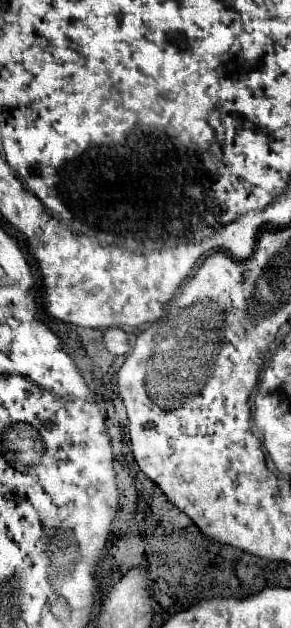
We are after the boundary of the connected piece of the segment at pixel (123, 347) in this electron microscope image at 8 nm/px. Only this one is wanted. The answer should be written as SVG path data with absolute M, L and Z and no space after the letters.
M109 328L103 336L103 344L105 344L107 352L113 356L121 356L121 354L129 352L129 338L119 328Z

